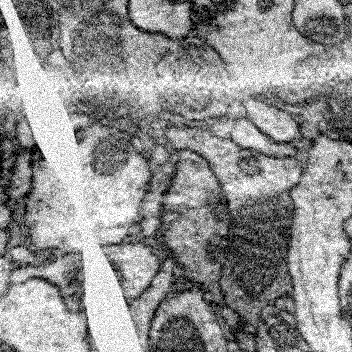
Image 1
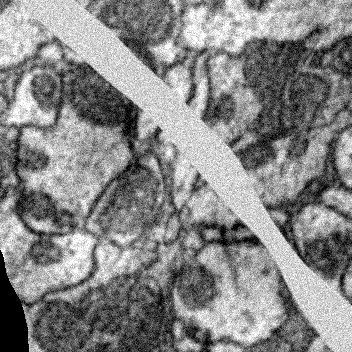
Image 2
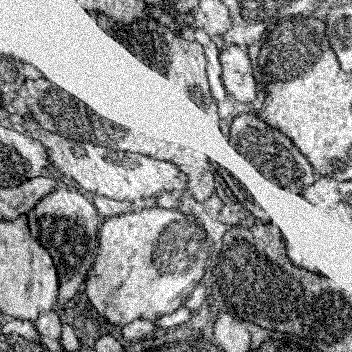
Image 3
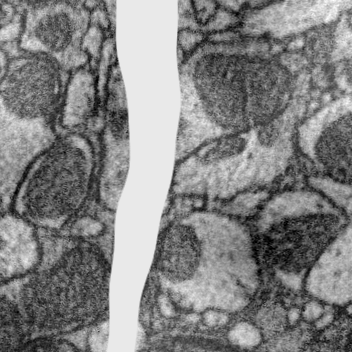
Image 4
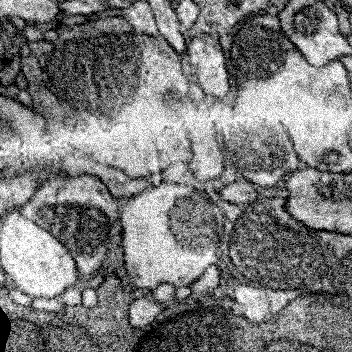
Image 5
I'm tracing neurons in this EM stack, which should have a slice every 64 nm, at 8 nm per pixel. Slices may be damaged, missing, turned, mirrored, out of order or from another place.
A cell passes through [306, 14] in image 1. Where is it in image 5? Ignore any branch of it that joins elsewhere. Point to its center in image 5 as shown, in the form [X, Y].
[314, 29]

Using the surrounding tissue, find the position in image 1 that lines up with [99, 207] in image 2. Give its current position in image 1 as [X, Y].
[208, 55]

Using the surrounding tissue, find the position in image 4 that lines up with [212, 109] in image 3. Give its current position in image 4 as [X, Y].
[109, 134]

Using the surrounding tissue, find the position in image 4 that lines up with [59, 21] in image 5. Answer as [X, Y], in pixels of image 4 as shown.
[264, 34]

